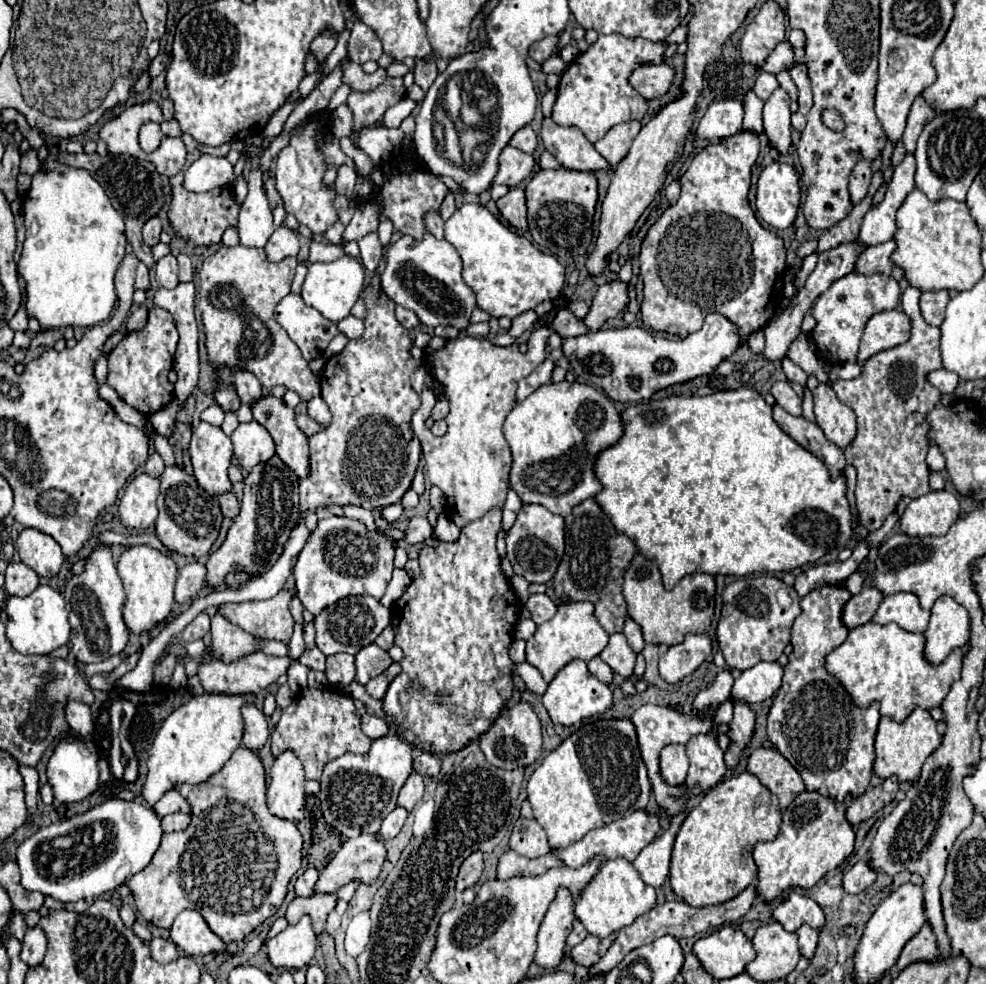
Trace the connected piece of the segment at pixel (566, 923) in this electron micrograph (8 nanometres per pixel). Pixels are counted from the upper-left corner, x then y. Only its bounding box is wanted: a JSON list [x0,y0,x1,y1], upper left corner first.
[534,888,574,968]

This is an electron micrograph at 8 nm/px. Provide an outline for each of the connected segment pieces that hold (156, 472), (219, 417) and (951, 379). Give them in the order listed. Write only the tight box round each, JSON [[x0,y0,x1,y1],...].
[[144,452,164,476],[200,406,224,426],[928,370,958,394]]

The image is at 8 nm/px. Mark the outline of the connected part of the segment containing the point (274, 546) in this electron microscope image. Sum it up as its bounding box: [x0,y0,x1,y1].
[206,458,298,590]

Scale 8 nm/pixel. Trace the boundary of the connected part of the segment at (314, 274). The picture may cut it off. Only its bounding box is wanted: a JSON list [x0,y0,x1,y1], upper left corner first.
[302,254,364,322]

